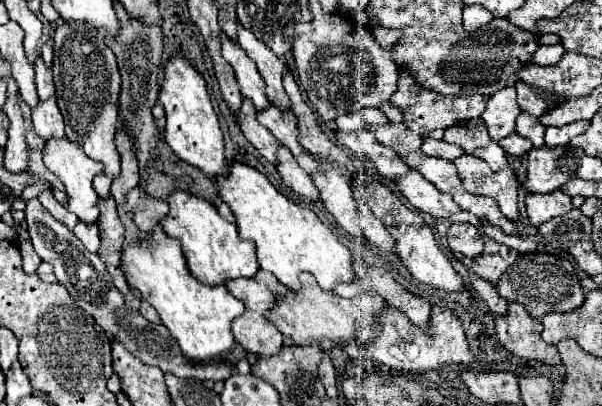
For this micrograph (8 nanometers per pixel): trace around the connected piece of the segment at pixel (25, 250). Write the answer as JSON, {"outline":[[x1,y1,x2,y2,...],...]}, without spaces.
{"outline":[[21,239,17,245,19,245,21,257,23,257,23,269,25,269,25,273,35,273,35,271,37,271,37,265,41,263,41,259,37,257,37,253,35,253,31,241]]}

